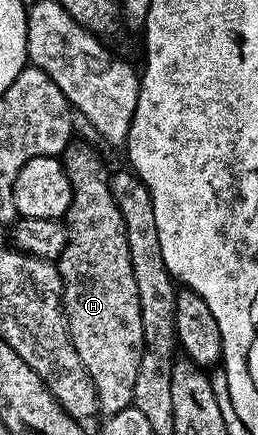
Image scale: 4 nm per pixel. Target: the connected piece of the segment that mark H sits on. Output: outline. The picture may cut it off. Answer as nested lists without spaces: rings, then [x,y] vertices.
[[[74,140],[62,151],[60,161],[63,168],[66,170],[68,180],[72,184],[72,200],[70,201],[70,207],[64,219],[66,224],[66,243],[64,244],[64,252],[56,259],[56,265],[62,277],[62,313],[66,315],[66,327],[70,333],[72,344],[76,348],[76,352],[80,356],[84,368],[90,373],[90,379],[98,393],[98,405],[101,413],[109,416],[120,412],[124,408],[128,408],[132,404],[136,374],[140,369],[141,354],[145,344],[144,325],[141,324],[140,293],[137,291],[136,278],[133,276],[132,256],[129,255],[125,220],[121,215],[120,208],[116,204],[116,200],[113,199],[113,194],[110,191],[108,169],[106,170],[105,164],[102,163],[101,156],[98,155],[92,147],[85,146],[84,143]]]

